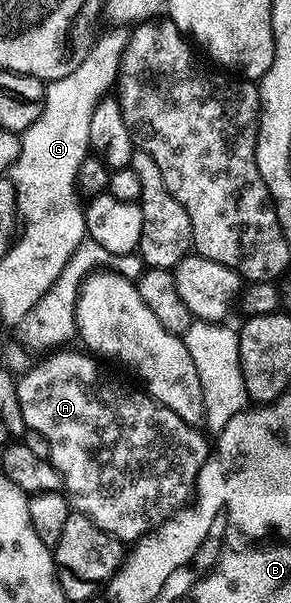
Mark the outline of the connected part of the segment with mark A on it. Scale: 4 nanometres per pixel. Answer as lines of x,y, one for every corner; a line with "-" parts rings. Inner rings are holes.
60,348
55,352
49,353
47,356
44,356
49,356
49,358
42,359
41,362
33,368
33,370
28,370
24,375
22,373
19,375
16,387
18,388
18,404
22,404
22,416
24,417
25,427
27,427
27,429
29,430
33,430
34,432
42,432
42,436
46,436
46,440
50,444
50,461
57,473
60,474
60,478
63,482
62,490
70,503
71,509
75,511
75,513
84,514
90,520
94,520
94,524
98,524
98,528
102,528
106,532
110,532
114,537
119,538
121,542
125,544
135,543
137,538
142,538
146,534
153,533
153,531
159,528
160,525
165,522
165,520
172,517
172,515
175,514
177,510
181,509
181,507
183,507
185,503
187,503
189,499
193,497
196,488
196,477
198,476
198,472
202,468
202,464
204,463
204,461
206,461
206,459
208,459
210,453
209,439
207,442
207,440
199,434
201,431
197,429
197,427
188,424
186,420
182,418
182,416
178,416
178,412
172,412
170,408
163,406
161,402
151,398
149,394
147,394
147,392
145,392
143,389
137,388
137,390
135,390
134,387
127,386
126,383
119,382
119,380
116,378
111,378
111,376
108,375
107,372
99,366
99,364
101,365
101,363
97,361
97,359
93,357
91,353
83,352
84,354
79,354
79,352
76,350
68,349
70,348

